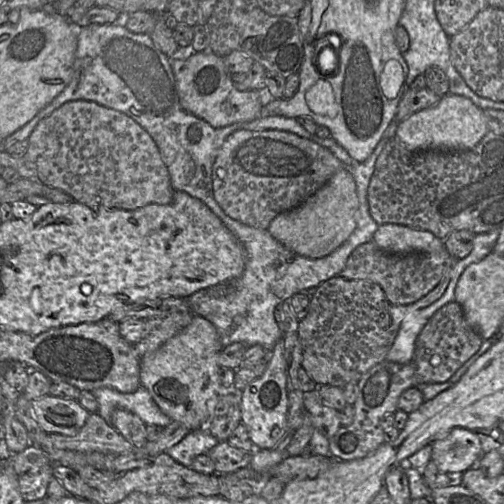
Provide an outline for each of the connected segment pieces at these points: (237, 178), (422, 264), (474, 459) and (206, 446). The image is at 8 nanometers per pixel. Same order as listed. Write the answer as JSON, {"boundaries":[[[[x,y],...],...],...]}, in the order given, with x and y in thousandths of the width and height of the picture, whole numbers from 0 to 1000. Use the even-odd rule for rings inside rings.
{"boundaries":[[[[476,256],[452,270],[423,325],[425,393],[458,433],[492,448],[530,454],[550,427],[597,407],[683,329],[655,298],[617,276],[560,258]]],[[[740,478],[716,484],[692,508],[675,550],[692,556],[730,556],[750,563],[778,605],[827,599],[883,554],[905,516],[885,494],[865,502],[821,500],[776,504],[754,494]]],[[[905,847],[857,879],[857,913],[873,935],[891,942],[917,942],[946,923],[956,901],[944,857],[925,849]]],[[[411,849],[377,855],[357,877],[327,897],[367,927],[381,923],[389,905],[411,901],[435,879]]]]}

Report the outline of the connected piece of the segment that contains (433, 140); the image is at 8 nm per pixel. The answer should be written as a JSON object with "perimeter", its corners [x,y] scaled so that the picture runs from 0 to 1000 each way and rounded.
{"perimeter":[[[885,187],[859,212],[812,228],[796,242],[782,274],[817,300],[927,300],[942,292],[968,264],[956,216],[921,190]]]}

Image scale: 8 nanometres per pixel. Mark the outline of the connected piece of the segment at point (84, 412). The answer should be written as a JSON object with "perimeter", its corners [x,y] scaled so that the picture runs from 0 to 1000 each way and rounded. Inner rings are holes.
{"perimeter":[[[93,784],[62,796],[67,825],[93,859],[149,863],[169,843],[179,817],[157,796]]]}

